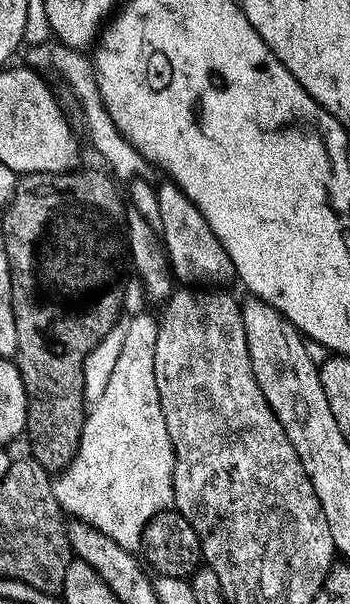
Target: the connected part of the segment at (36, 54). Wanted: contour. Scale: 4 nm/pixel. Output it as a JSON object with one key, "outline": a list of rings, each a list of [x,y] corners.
{"outline":[[[47,41],[40,45],[31,46],[26,52],[25,62],[35,70],[52,68],[66,81],[70,91],[80,103],[86,131],[95,151],[108,163],[107,168],[119,180],[129,180],[133,175],[142,175],[148,169],[148,163],[128,143],[127,139],[111,121],[111,116],[103,107],[103,99],[99,93],[98,80],[95,78],[94,64],[84,53],[61,43]]]}

